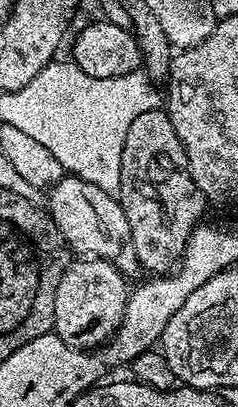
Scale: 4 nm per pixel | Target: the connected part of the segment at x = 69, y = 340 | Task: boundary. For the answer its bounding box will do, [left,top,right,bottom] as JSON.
[54,259,128,351]

